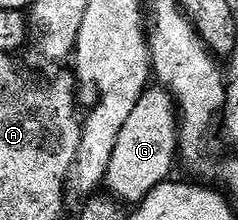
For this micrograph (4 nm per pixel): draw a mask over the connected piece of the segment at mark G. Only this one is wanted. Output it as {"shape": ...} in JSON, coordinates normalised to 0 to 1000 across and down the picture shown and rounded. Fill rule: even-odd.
{"shape":[[[630,400],[567,473],[550,527],[500,595],[500,636],[483,636],[483,691],[466,691],[466,745],[450,764],[437,841],[458,845],[454,877],[513,927],[597,918],[676,827],[714,823],[727,732],[752,718],[752,505],[723,427],[689,400]]]}

